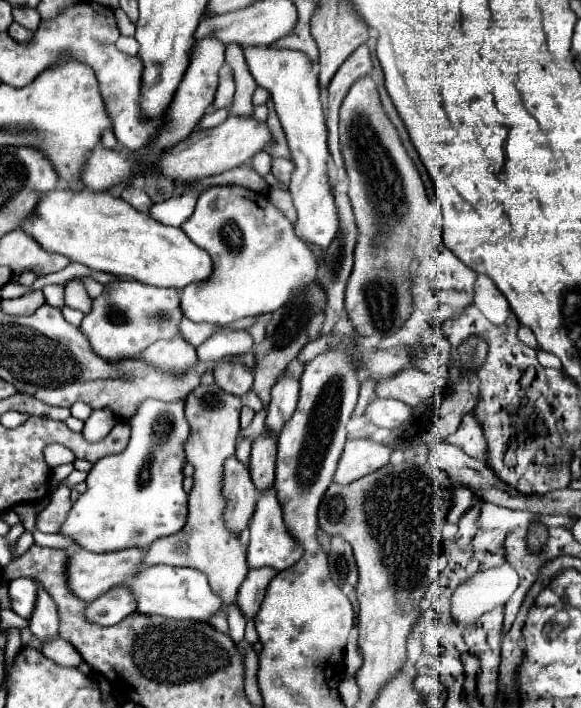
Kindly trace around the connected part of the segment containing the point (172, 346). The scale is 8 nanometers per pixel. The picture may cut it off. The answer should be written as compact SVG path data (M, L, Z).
M177 337L175 341L157 341L139 353L137 359L155 365L161 371L171 371L177 375L197 365L195 347L191 347L183 337Z

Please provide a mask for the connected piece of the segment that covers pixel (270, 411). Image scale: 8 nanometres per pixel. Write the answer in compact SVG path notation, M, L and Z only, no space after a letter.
M281 375L279 381L273 385L271 403L267 407L267 431L275 437L279 435L281 427L289 421L297 407L299 399L299 379L291 375Z

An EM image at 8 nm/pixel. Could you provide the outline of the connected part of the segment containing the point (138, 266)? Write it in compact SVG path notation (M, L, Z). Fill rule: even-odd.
M55 189L45 193L33 217L23 221L21 227L47 251L61 253L95 271L137 279L147 285L183 289L189 283L207 281L213 273L209 253L197 247L179 227L155 221L109 191L71 193L69 189Z

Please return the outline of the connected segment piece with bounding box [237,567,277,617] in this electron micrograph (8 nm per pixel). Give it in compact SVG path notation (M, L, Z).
M273 567L249 569L249 573L237 593L237 601L239 601L239 607L243 609L245 617L257 615L257 611L263 603L263 597L265 597L265 589L269 587L269 583L275 575L277 575L277 569L273 569Z

